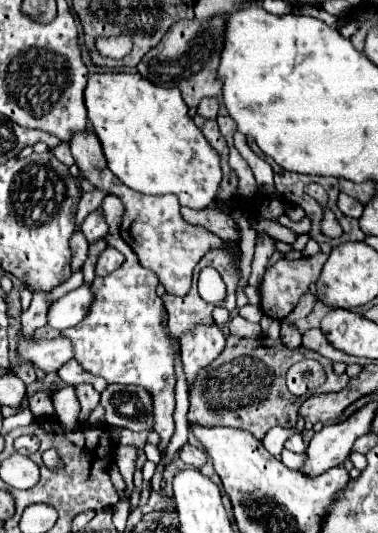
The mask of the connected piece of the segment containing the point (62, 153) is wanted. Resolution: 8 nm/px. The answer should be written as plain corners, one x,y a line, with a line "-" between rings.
60,144
60,146
56,146
56,148
52,150
52,154
54,154
62,164
66,164
66,166
72,166
72,164
74,164
74,158
72,158
72,154
70,154
68,144

